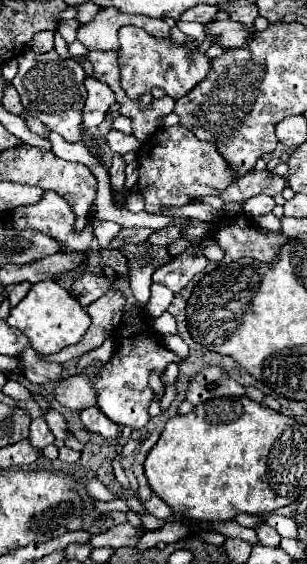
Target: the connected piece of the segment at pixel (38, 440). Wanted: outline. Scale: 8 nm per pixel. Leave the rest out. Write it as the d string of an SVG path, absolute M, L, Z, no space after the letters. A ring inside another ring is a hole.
M40 416L40 418L34 418L32 424L30 424L30 444L38 450L44 450L48 444L54 442L54 434L50 432L46 420Z

